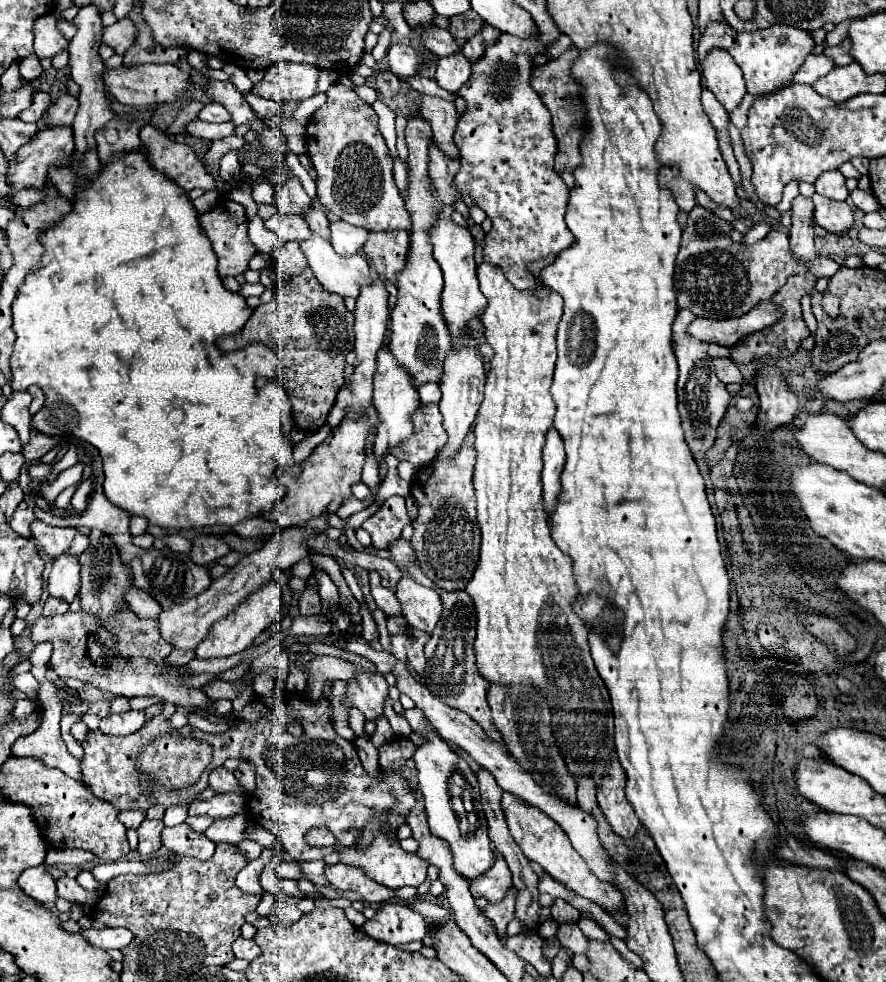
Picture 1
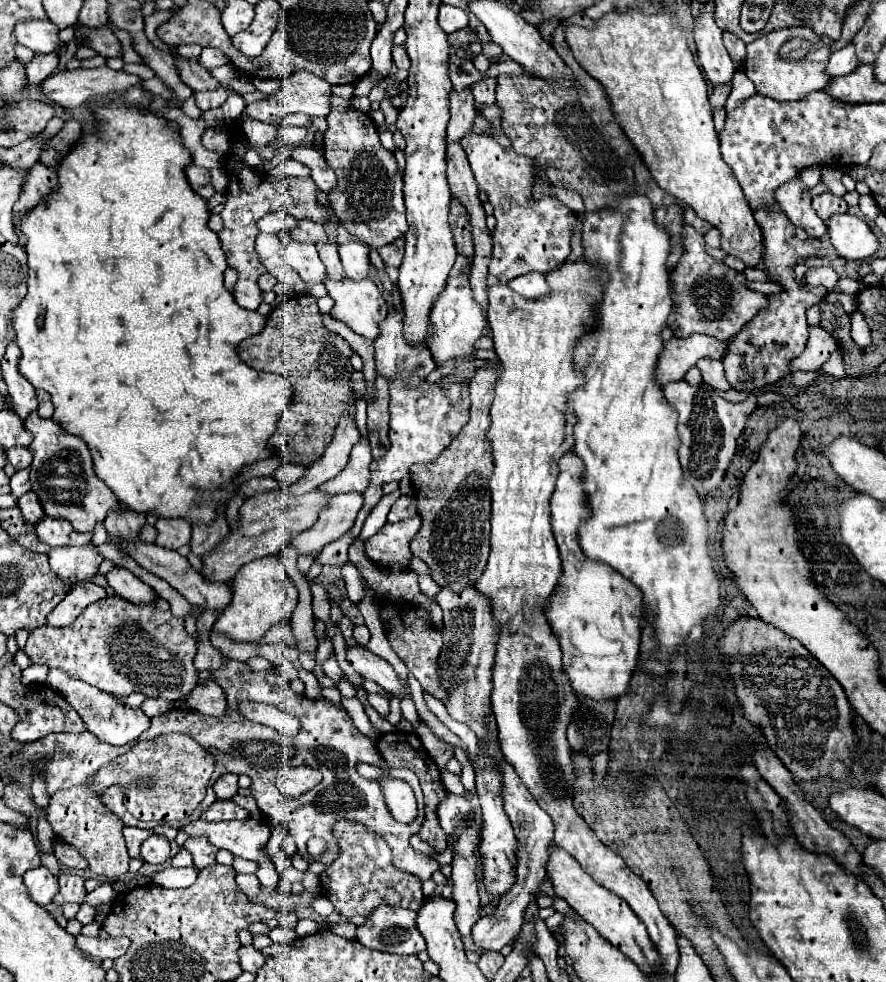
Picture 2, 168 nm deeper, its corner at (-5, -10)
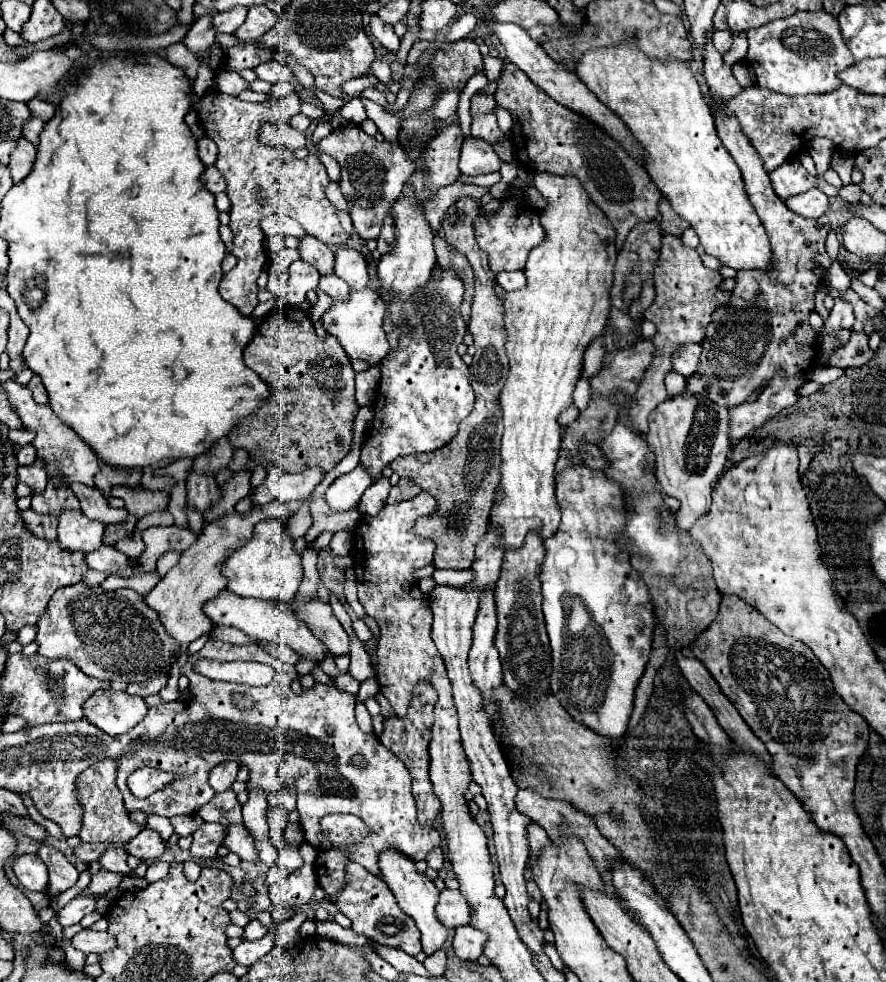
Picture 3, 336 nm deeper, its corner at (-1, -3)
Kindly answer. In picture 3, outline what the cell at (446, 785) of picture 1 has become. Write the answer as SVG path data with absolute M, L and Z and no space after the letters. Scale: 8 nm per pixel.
M444 889L440 893L440 901L438 901L438 919L454 929L460 925L470 923L470 905L466 903L466 897L460 893L460 889Z

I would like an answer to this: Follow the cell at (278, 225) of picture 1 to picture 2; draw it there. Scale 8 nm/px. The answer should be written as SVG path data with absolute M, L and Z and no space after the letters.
M288 242L280 246L280 256L284 262L298 272L306 284L320 284L324 280L324 264L318 258L318 250L312 244Z

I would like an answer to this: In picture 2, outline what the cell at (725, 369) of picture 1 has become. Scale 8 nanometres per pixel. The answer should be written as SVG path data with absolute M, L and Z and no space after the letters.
M710 358L698 360L696 368L702 372L702 380L706 384L710 384L712 388L716 388L716 390L728 390L730 388L730 384L724 378L724 368L718 360L710 360Z

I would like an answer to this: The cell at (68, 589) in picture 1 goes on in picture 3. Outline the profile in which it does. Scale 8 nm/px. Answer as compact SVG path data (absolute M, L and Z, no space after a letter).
M66 511L58 517L58 543L64 551L90 553L100 549L104 537L104 525L100 521L90 521L84 513Z

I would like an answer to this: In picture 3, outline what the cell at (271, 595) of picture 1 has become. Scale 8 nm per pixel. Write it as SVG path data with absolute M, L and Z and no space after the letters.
M262 521L262 525L254 527L254 537L228 557L222 567L222 575L228 579L228 589L240 597L276 599L290 603L302 583L302 565L286 527L278 521Z

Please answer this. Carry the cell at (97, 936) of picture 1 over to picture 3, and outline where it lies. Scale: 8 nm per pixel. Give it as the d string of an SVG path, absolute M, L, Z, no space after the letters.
M82 929L80 933L76 933L72 937L72 945L82 951L82 953L106 953L110 949L116 947L116 939L108 933L98 933L98 931L90 931L90 929Z

